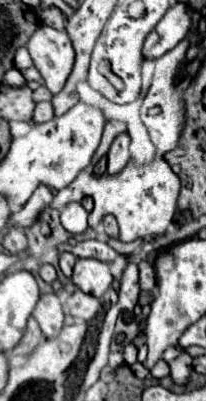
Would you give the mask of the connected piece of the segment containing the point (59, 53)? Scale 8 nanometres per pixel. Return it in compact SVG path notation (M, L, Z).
M41 24L37 32L29 38L27 48L35 68L41 72L45 80L45 86L53 94L61 92L75 60L75 52L67 32Z

